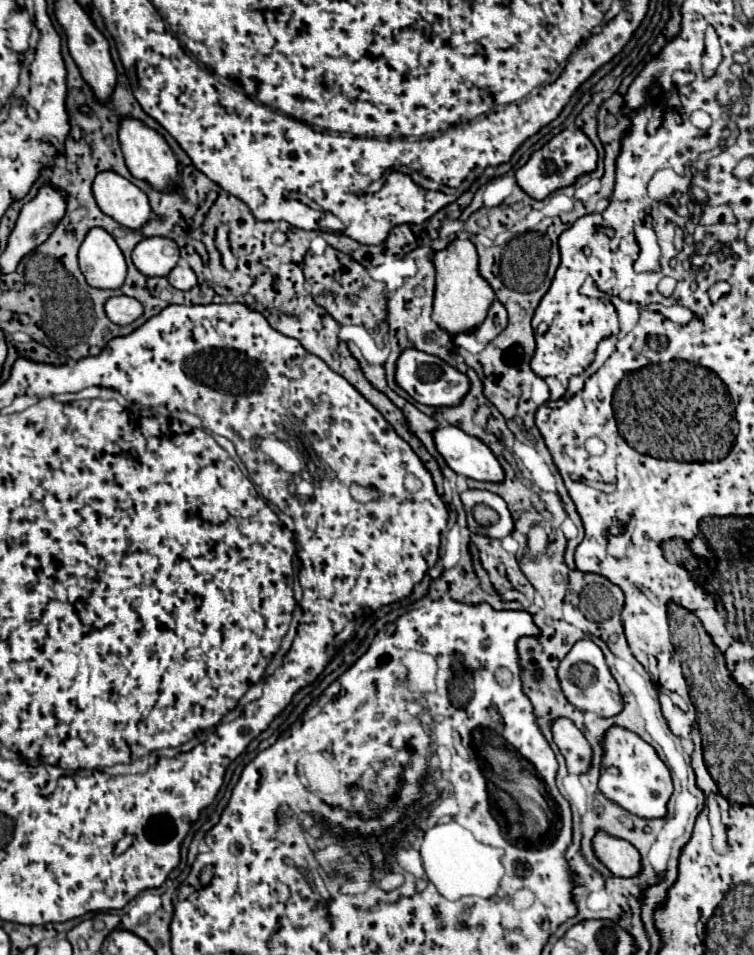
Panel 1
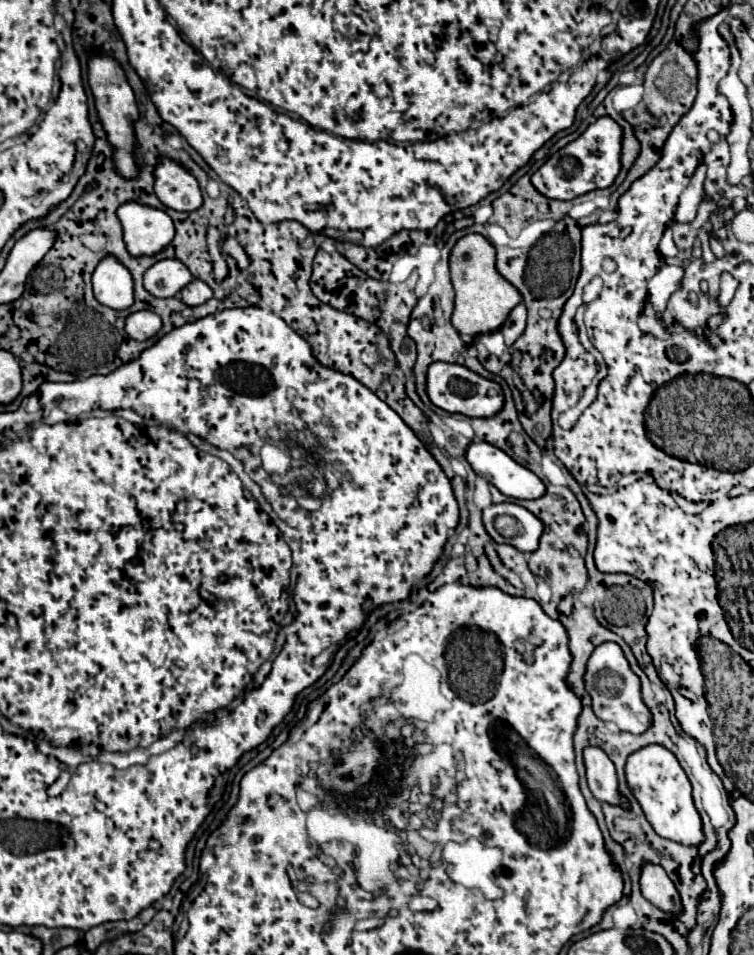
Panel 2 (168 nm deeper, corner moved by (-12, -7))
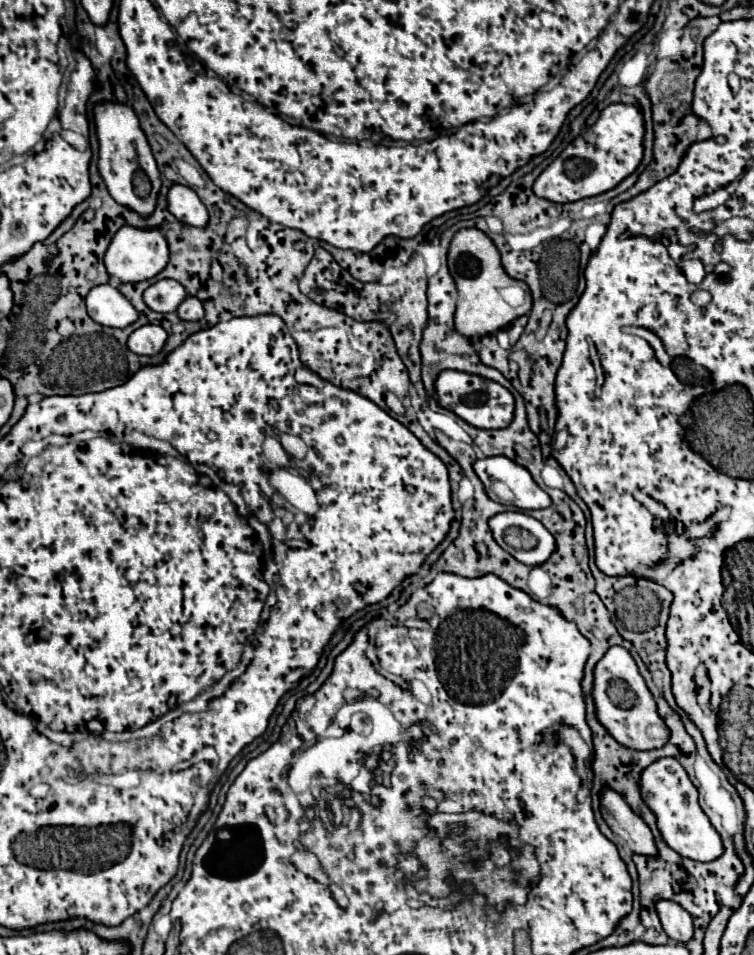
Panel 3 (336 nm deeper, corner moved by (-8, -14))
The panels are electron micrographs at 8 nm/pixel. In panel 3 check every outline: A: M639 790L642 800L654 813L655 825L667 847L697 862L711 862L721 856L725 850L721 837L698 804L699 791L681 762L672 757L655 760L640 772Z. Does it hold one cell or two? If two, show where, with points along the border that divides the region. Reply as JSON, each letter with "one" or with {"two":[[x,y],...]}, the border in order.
{"A":"one"}

